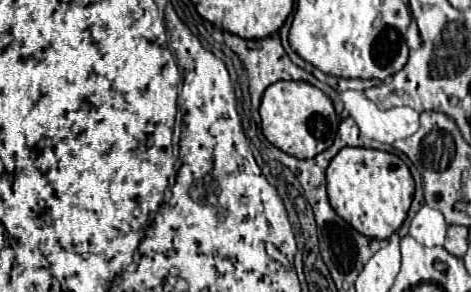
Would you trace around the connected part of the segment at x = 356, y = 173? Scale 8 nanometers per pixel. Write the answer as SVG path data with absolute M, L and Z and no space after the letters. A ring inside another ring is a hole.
M342 148L326 170L330 204L362 236L386 240L406 220L414 196L414 178L408 166L394 154L368 148Z

